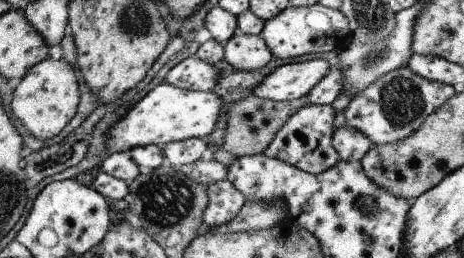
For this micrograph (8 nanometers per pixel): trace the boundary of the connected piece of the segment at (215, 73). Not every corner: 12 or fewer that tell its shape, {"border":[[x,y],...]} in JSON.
{"border":[[193,55],[169,69],[163,82],[208,91],[219,69]]}

